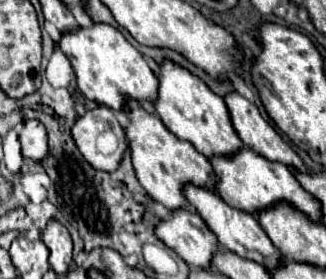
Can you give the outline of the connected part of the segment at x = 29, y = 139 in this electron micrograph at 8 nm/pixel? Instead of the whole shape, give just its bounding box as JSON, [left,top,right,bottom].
[20,120,48,162]

